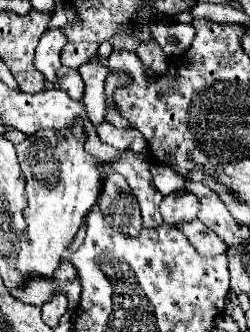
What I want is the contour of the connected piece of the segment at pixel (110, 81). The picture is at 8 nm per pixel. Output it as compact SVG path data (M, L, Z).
M109 74L107 78L107 84L105 84L105 94L107 94L107 108L115 108L115 102L113 102L113 92L121 86L127 86L129 84L129 78L125 74Z

